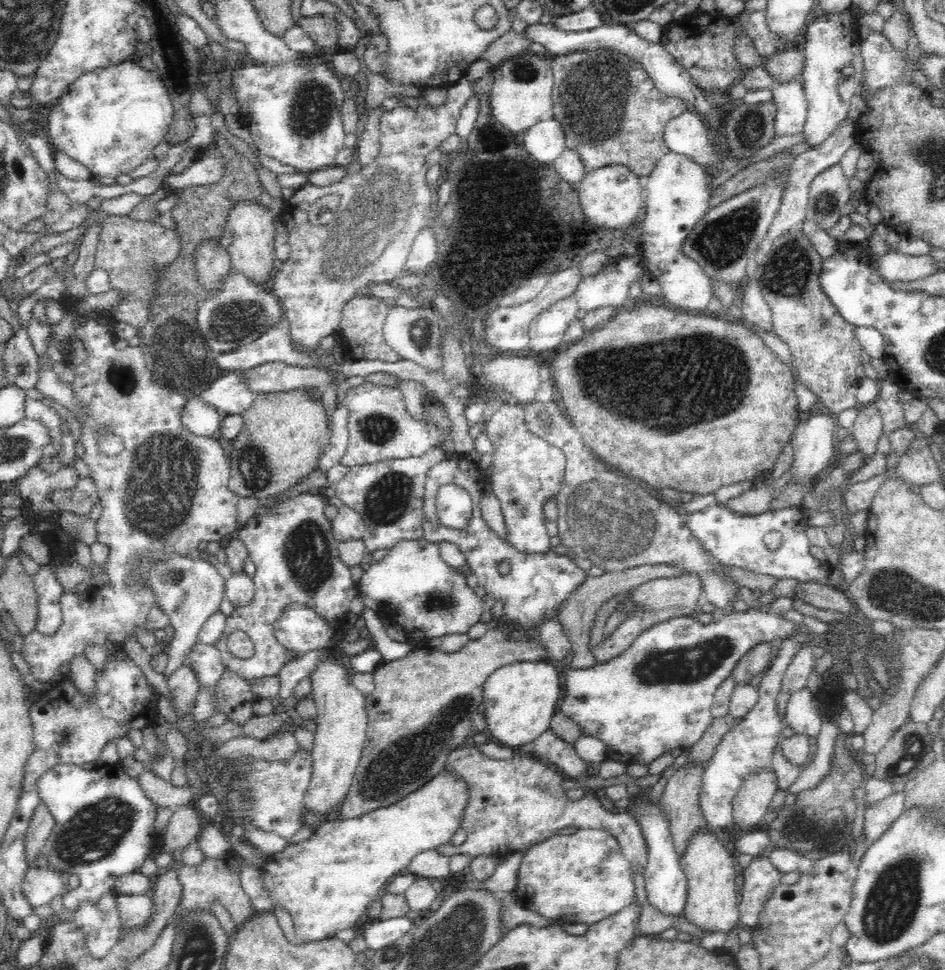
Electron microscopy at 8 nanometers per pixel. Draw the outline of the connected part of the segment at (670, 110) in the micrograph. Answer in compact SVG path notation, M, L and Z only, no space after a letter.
M612 49L576 50L570 54L549 58L553 69L552 90L554 118L564 124L566 146L578 150L586 173L610 165L622 165L643 181L656 168L658 161L669 150L664 131L669 120L684 114L687 104L676 97L668 97L657 90L649 74L638 61Z

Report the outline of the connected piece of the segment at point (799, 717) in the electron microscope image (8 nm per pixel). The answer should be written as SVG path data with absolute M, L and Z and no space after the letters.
M806 687L792 691L784 721L796 734L805 734L814 740L823 726L818 709L814 706L814 693Z

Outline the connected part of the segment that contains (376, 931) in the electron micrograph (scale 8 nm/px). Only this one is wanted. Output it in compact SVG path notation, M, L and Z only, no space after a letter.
M408 917L386 921L367 920L366 924L359 929L359 933L365 940L366 948L380 953L384 947L392 946L400 936L414 930L416 923L416 920L410 920Z

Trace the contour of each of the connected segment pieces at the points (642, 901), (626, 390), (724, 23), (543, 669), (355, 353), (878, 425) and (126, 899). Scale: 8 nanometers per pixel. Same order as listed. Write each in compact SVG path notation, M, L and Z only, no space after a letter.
M458 747L447 755L443 768L446 773L456 776L456 779L468 785L469 796L460 814L460 826L467 833L466 841L460 846L440 844L436 849L440 855L508 857L514 853L526 853L530 847L559 832L582 828L604 829L614 835L624 857L631 862L635 880L634 904L644 906L649 903L645 889L648 846L640 825L629 815L610 814L592 792L588 792L582 799L569 800L562 789L562 776L528 754L516 754L512 759L496 760L484 755L477 747Z
M640 304L632 310L624 310L603 326L604 328L598 328L596 332L590 332L588 340L584 337L584 340L568 346L568 350L556 354L549 367L552 368L552 382L556 382L560 396L564 398L564 409L568 410L567 416L572 416L571 423L587 449L632 480L654 489L672 488L682 492L692 492L694 495L712 494L722 486L750 481L756 476L767 476L770 473L778 455L790 443L796 424L800 423L796 416L799 404L796 402L796 390L792 390L796 388L796 385L792 384L794 374L764 346L760 336L756 336L742 322L730 324L720 318L688 313L681 308L670 310L666 306L650 306L650 304Z
M718 11L701 12L696 15L690 12L680 19L674 18L665 26L664 34L660 39L660 44L682 65L692 80L701 90L724 90L728 92L734 84L740 83L740 78L744 72L748 72L748 67L738 62L734 55L736 46L735 37L738 34L745 34L752 38L756 52L762 57L768 57L781 50L786 45L783 38L770 32L766 22L765 11L746 12L740 11L738 15L726 17Z
M552 660L515 662L502 666L490 674L484 684L484 706L486 722L490 734L506 747L522 746L532 742L538 735L550 729L550 720L558 708L558 698L562 698L562 669Z
M373 297L352 298L343 306L342 318L337 334L340 335L340 344L346 359L382 360L383 362L398 362L400 356L392 350L383 339L384 313L388 306Z
M870 403L869 405L860 406L857 417L853 423L854 438L858 442L860 452L864 455L874 454L876 452L876 442L882 436L882 414Z
M150 893L136 896L118 894L116 904L120 913L120 923L124 923L126 930L142 928L150 920L154 910Z

